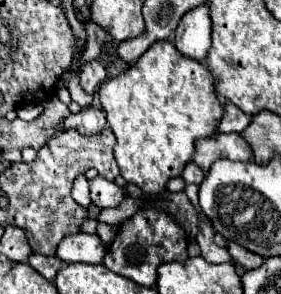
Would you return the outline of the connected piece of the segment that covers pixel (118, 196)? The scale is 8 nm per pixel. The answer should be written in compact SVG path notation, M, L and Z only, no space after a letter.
M96 176L90 180L90 198L98 208L116 208L124 198L124 190L114 182Z

